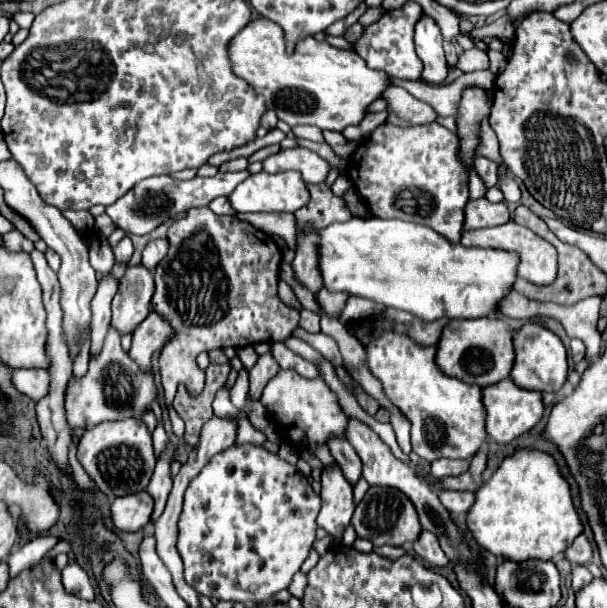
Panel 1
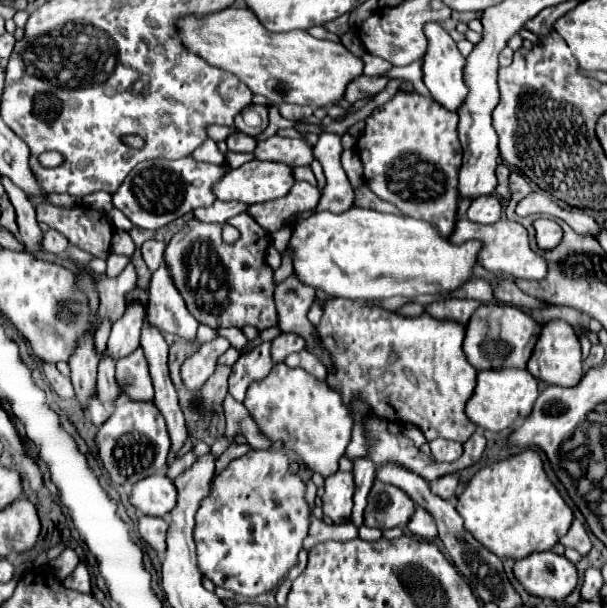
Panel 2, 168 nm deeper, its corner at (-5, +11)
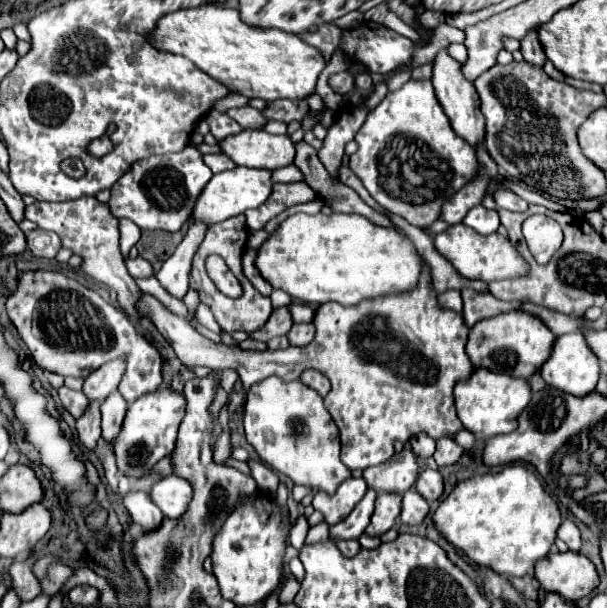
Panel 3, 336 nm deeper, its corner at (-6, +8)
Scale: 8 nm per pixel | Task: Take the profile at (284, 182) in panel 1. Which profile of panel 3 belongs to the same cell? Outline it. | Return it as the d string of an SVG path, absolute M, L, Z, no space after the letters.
M236 167L230 171L216 173L208 185L202 189L202 193L196 199L194 211L186 223L202 221L206 225L214 225L220 221L226 221L230 217L236 217L248 209L260 207L272 193L272 181L268 169L248 169L248 167Z

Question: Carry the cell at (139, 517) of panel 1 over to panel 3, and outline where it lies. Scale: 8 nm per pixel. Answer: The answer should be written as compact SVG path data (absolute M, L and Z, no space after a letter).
M170 475L160 479L152 491L150 491L152 501L160 507L164 517L168 519L178 519L182 511L186 511L190 499L192 499L192 487L186 483L186 479L178 475Z

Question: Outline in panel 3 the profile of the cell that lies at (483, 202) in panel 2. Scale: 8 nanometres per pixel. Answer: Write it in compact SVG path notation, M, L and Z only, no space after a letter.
M476 205L474 209L470 209L462 223L468 225L468 227L472 227L474 231L478 231L478 233L482 233L482 235L496 233L498 227L500 227L498 211L494 211L494 209L490 211L490 209L482 207L482 205Z

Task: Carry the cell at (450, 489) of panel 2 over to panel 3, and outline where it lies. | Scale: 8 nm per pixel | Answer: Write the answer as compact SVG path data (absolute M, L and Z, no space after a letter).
M422 469L418 473L418 479L416 479L416 491L426 501L434 501L434 499L442 497L442 491L444 491L442 475L438 471L434 471L434 469Z

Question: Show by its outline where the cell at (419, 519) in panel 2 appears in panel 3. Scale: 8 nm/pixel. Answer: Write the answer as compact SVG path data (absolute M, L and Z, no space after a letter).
M406 491L402 495L402 509L400 509L400 521L408 525L418 525L428 513L428 503L418 495L416 491Z

